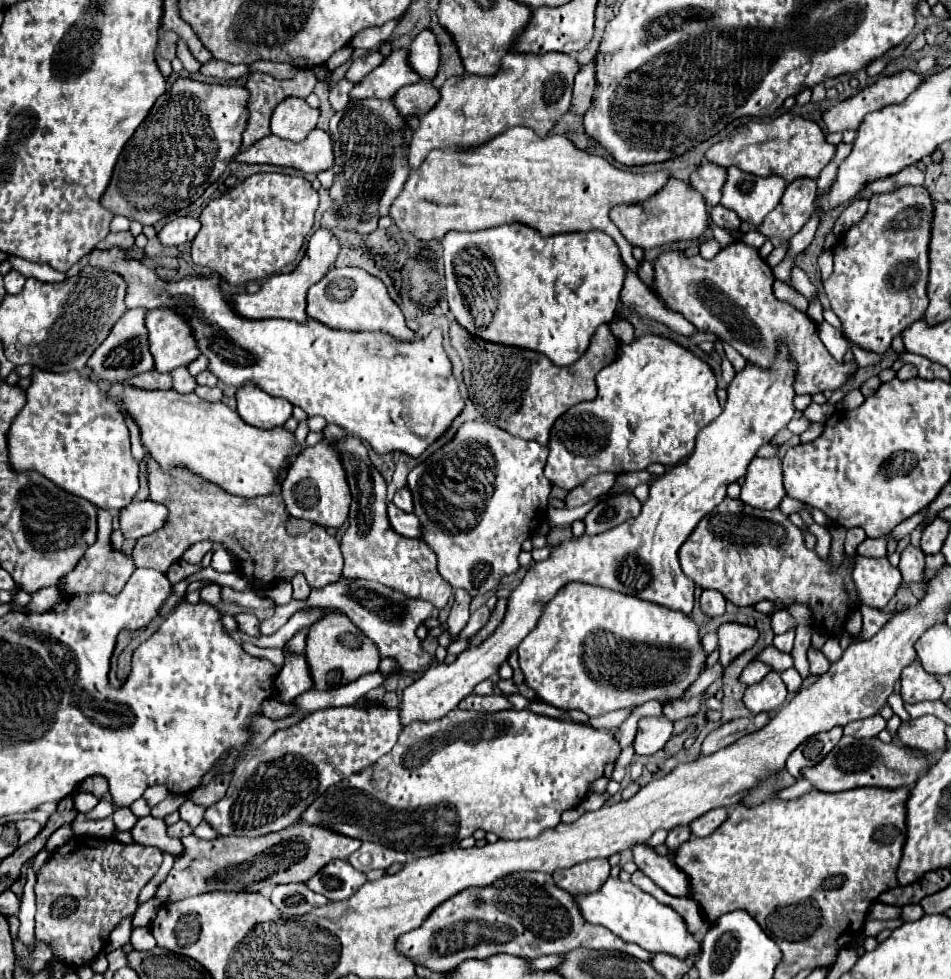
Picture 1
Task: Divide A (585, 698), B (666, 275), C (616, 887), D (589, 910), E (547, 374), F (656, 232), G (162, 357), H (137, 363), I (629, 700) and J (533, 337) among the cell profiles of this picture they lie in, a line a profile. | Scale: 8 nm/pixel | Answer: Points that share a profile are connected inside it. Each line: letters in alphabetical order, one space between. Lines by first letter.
A I
B
C D
E
F
G
H
J

